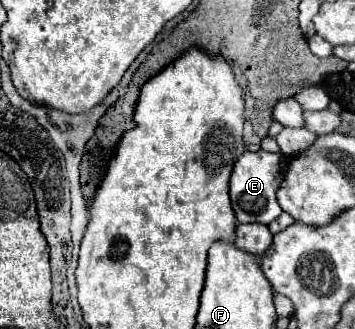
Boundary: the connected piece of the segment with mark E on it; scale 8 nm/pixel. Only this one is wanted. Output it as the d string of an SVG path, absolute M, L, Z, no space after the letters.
M266 150L260 152L244 152L232 170L230 176L230 198L232 208L240 224L248 222L260 222L270 224L282 214L282 208L278 206L278 186L282 186L282 178L286 176L286 156L284 154L272 154Z

